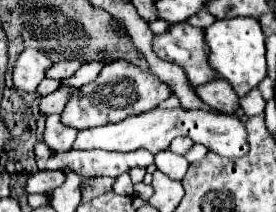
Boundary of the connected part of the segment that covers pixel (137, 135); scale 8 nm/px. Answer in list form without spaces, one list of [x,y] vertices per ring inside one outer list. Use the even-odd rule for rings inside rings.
[[[173,108],[173,110],[149,110],[137,116],[127,116],[125,120],[117,124],[105,124],[101,128],[89,128],[81,130],[75,138],[73,149],[76,150],[117,150],[117,152],[131,152],[145,148],[151,154],[157,154],[161,150],[167,150],[169,142],[181,134],[193,134],[193,142],[203,144],[207,150],[227,156],[227,158],[241,158],[249,152],[249,142],[247,142],[247,130],[241,124],[241,120],[235,114],[213,114],[213,112],[203,112],[203,110],[183,110],[183,108]]]

